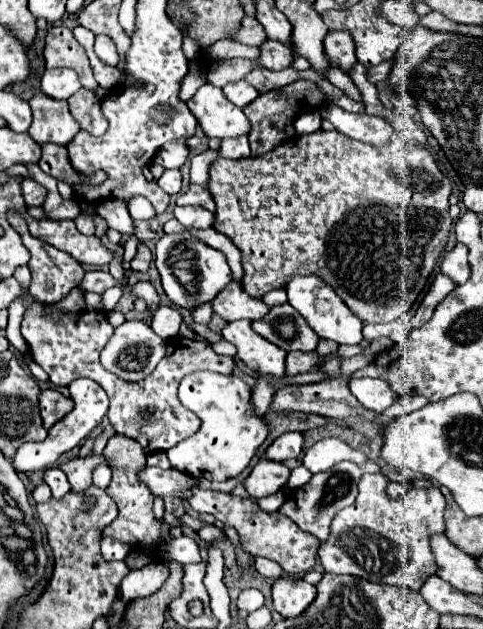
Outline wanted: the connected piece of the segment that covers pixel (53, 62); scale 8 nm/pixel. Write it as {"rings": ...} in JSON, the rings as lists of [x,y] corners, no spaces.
{"rings":[[[60,25],[60,27],[52,27],[48,31],[46,47],[44,47],[44,59],[46,59],[46,69],[70,67],[78,73],[82,87],[92,89],[92,91],[98,87],[98,83],[92,75],[86,51],[74,39],[74,35],[68,27]]]}

